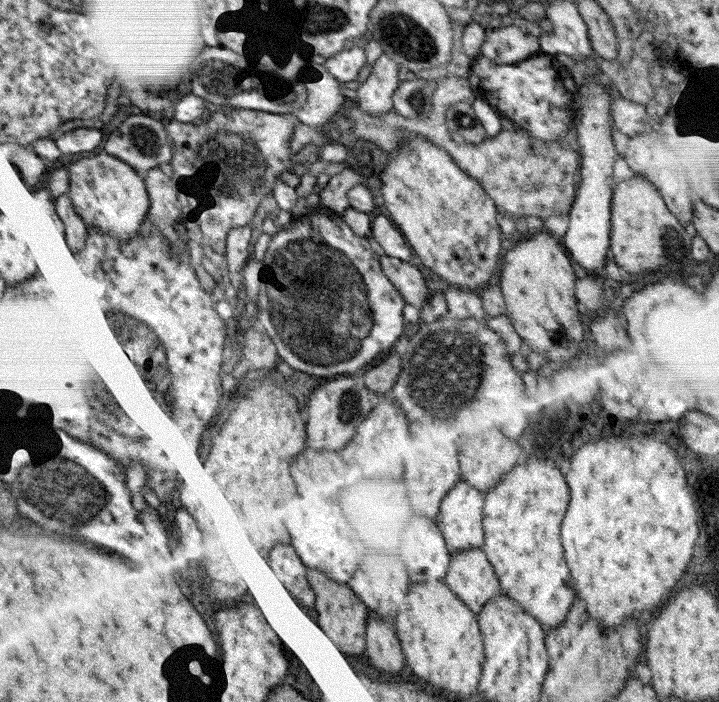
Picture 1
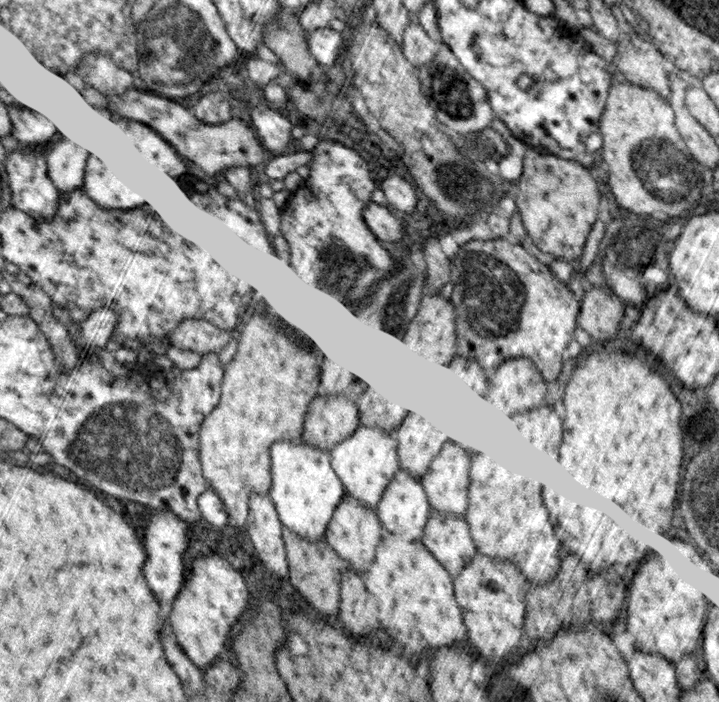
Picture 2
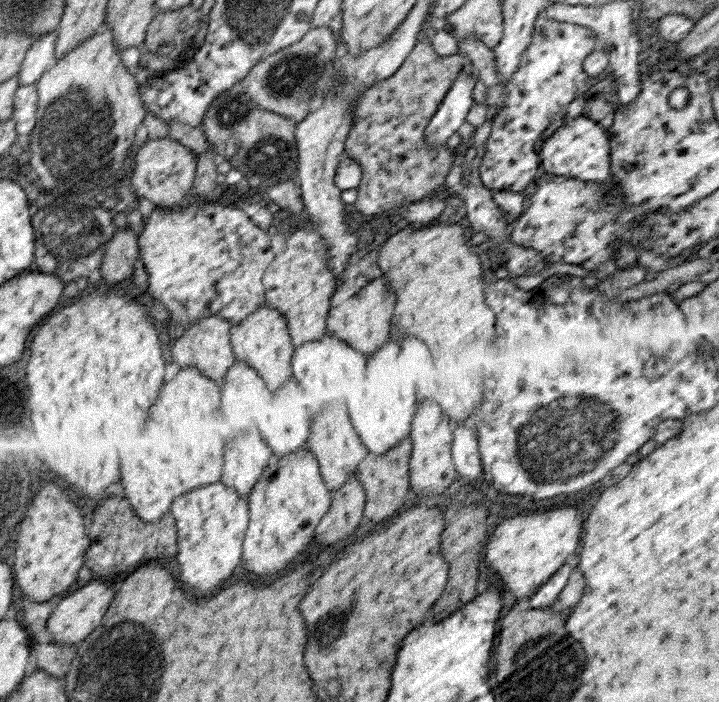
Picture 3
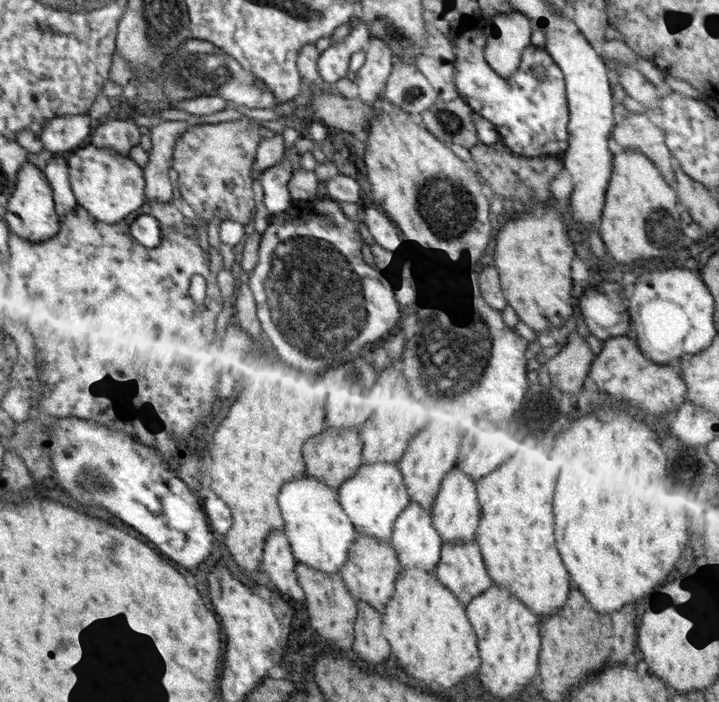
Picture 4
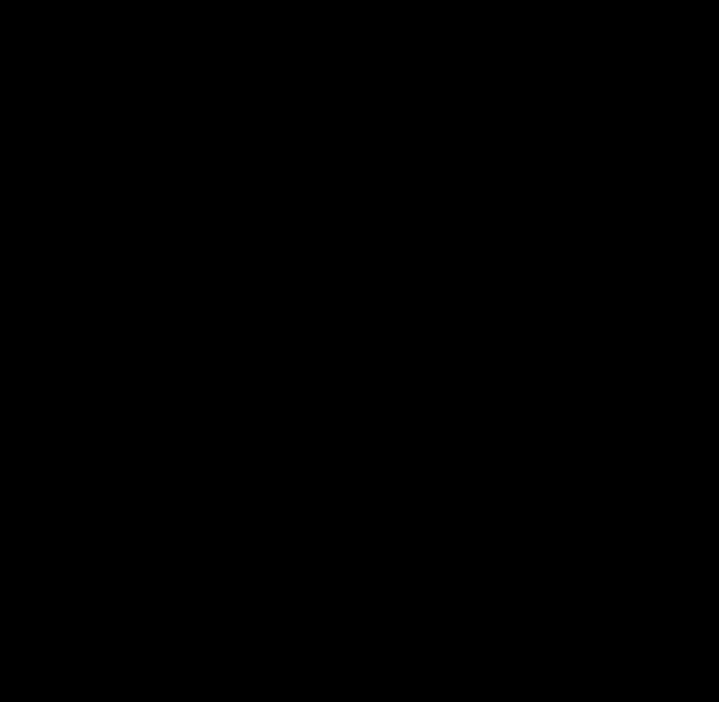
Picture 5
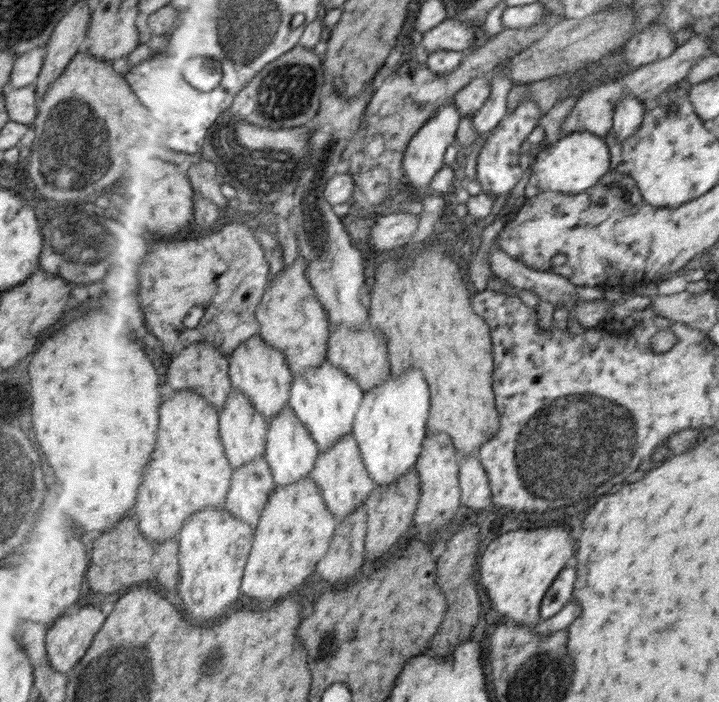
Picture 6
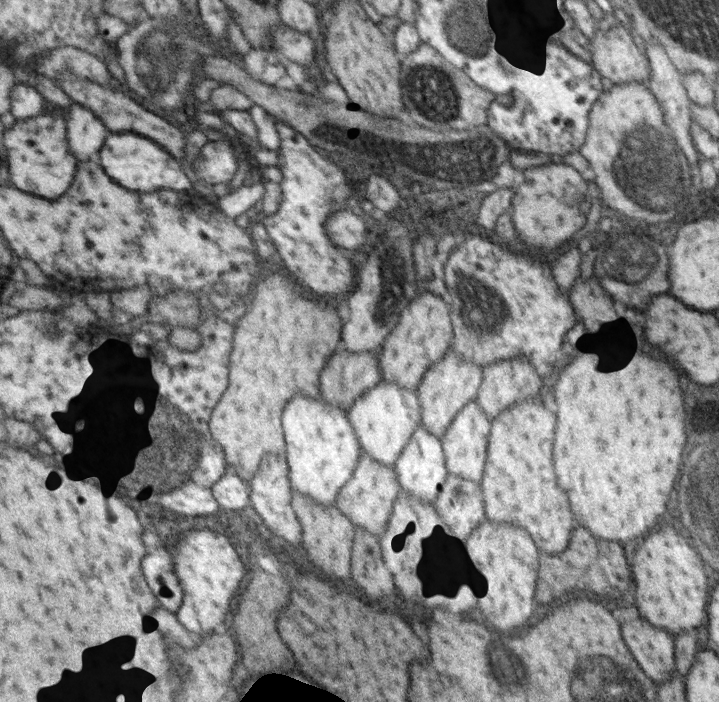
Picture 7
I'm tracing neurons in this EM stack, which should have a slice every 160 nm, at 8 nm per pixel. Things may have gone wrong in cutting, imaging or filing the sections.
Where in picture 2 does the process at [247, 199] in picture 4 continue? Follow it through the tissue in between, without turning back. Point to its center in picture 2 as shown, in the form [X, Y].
[215, 147]

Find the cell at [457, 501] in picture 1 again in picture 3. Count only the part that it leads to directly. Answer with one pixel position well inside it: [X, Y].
[245, 402]

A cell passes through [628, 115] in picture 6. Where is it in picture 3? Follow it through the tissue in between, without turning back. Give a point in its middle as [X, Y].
[613, 20]

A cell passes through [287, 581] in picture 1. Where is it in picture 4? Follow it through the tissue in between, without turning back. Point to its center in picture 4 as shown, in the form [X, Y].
[278, 563]

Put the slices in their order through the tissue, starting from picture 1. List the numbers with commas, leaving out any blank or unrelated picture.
1, 4, 2, 7, 6, 3

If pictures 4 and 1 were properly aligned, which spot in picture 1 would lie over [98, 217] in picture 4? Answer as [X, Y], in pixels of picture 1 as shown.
[110, 215]

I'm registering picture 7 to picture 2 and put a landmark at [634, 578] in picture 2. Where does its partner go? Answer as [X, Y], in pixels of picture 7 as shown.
[640, 570]

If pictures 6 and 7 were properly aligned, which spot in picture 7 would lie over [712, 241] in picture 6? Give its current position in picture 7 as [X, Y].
[4, 234]

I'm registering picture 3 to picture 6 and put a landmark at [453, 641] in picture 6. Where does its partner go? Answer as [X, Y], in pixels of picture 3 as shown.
[449, 635]

